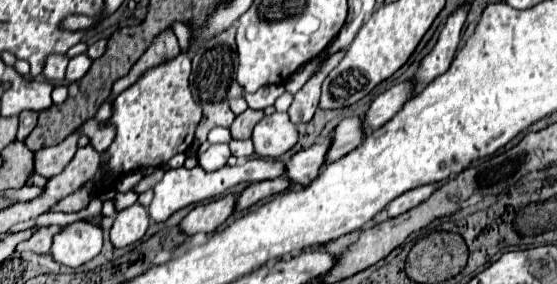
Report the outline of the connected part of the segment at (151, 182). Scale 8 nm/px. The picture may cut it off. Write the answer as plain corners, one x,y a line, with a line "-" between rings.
161,167
156,168
151,175
145,176
133,190
138,194
142,194
146,190
153,188
163,178
164,174
165,171

